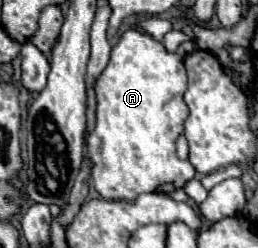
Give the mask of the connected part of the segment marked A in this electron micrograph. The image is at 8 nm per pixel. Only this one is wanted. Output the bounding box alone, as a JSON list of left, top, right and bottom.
[86,30,196,200]

